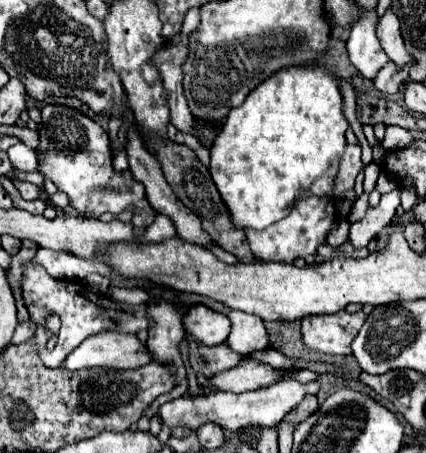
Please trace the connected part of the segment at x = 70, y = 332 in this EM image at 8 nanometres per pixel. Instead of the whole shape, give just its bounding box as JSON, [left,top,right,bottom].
[21,260,153,368]

